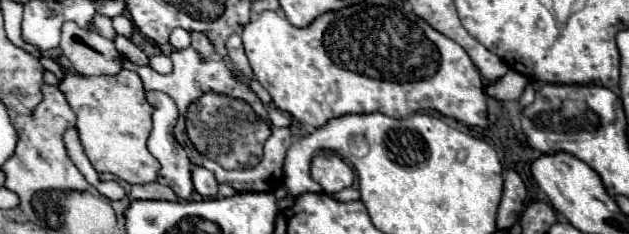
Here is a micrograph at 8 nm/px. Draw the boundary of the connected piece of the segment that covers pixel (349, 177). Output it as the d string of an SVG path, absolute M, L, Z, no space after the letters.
M321 154L311 162L311 178L319 182L325 192L339 192L353 184L355 174L337 154Z

